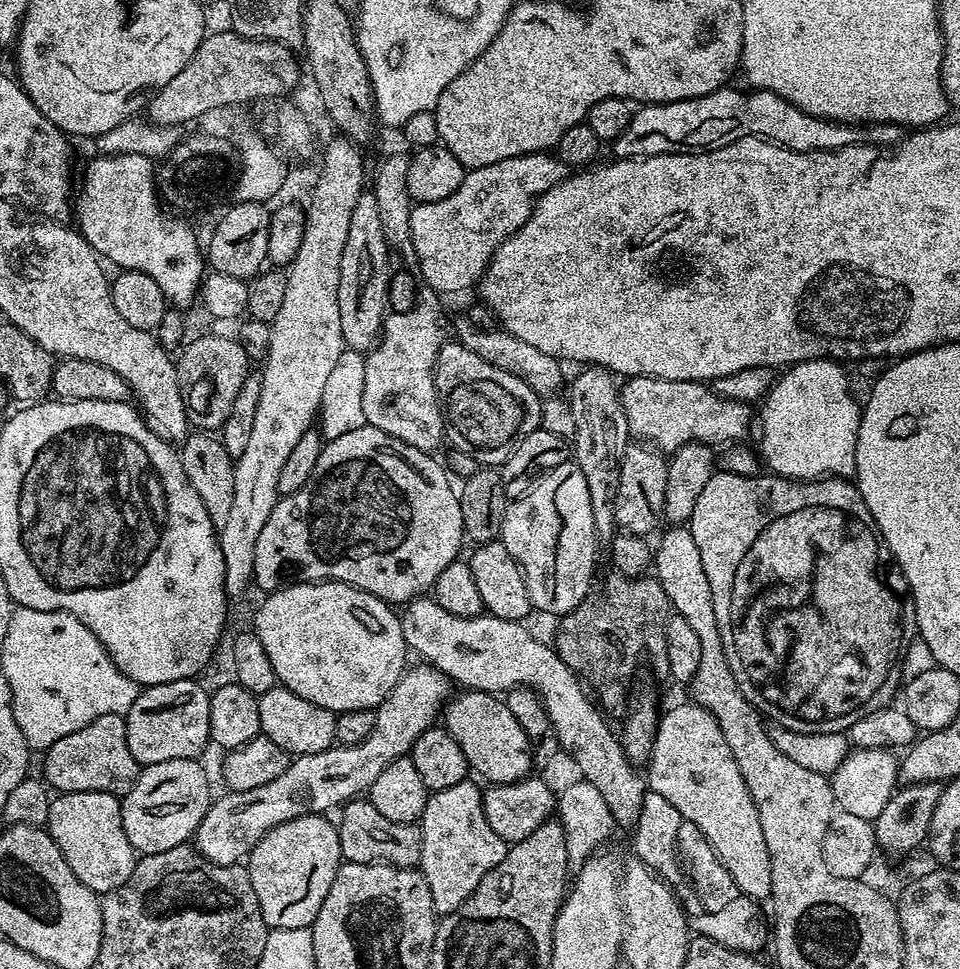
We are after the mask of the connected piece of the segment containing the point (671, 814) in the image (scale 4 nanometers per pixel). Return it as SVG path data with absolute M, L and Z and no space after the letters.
M645 791L643 806L632 832L635 848L633 851L637 859L643 861L652 872L673 889L680 903L686 907L688 914L696 917L704 911L704 906L701 905L704 900L697 885L692 880L690 882L680 868L678 840L682 826L684 826L683 816L673 801L662 797L657 792Z

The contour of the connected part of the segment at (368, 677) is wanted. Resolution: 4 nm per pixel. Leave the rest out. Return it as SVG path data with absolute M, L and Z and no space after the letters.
M337 580L285 584L278 591L267 593L263 599L260 609L256 612L256 625L254 625L256 637L262 642L271 664L274 665L277 681L283 687L289 688L294 694L298 694L298 698L306 698L306 702L314 702L314 706L322 706L337 714L350 710L366 710L367 708L375 710L388 697L390 690L394 690L394 686L404 675L406 665L409 663L407 660L408 656L410 657L410 649L407 642L404 641L404 631L400 625L401 617L397 613L396 616L392 613L395 612L393 605L389 604L387 600L380 600L374 594L363 592Z

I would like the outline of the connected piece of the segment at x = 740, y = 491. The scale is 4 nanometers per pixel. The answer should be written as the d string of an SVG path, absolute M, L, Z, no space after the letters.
M716 470L712 475L712 480L708 481L706 488L702 490L698 500L694 502L694 510L690 519L690 531L694 542L698 542L698 554L702 554L702 566L706 570L706 578L710 582L710 590L714 598L714 618L718 618L718 630L722 638L722 646L726 650L728 661L730 662L730 670L734 674L734 678L738 682L738 686L742 690L742 694L747 700L753 704L757 712L763 714L773 725L781 728L789 728L795 732L809 732L810 734L818 734L819 732L839 732L847 730L854 726L854 722L858 722L862 718L866 718L866 714L877 712L879 708L889 707L893 703L892 695L897 695L898 689L902 684L902 669L904 667L904 650L908 647L910 633L916 626L916 607L912 601L912 592L908 588L906 578L902 574L902 570L896 564L896 559L892 556L886 541L880 537L874 525L870 510L866 506L866 502L860 496L860 489L855 483L849 482L844 478L825 478L819 482L801 482L799 480L786 480L783 478L768 478L772 480L760 480L761 478L753 478L751 476L743 476L742 474L734 474L733 472L725 472Z

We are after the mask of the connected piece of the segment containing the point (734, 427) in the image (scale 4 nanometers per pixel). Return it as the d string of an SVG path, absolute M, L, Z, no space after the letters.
M633 376L623 381L620 401L626 414L629 433L637 441L664 454L676 453L688 443L717 446L740 442L747 434L748 427L754 424L754 412L749 405L719 396L707 383L698 380Z

